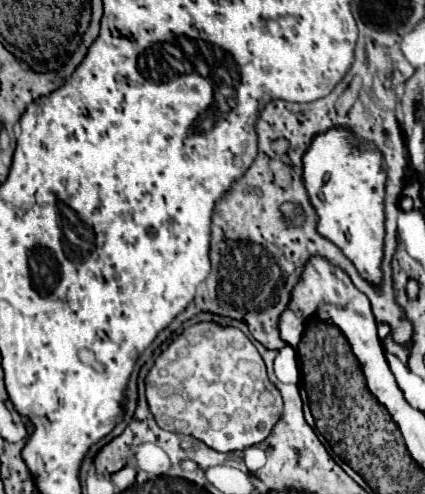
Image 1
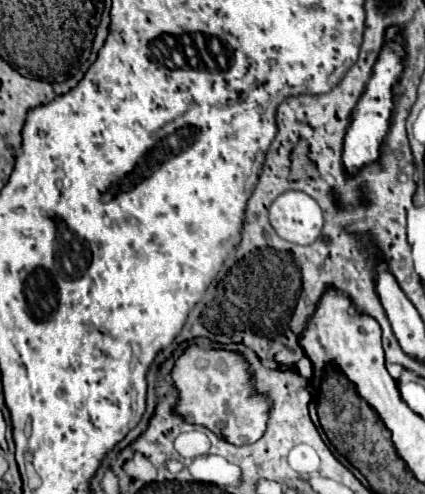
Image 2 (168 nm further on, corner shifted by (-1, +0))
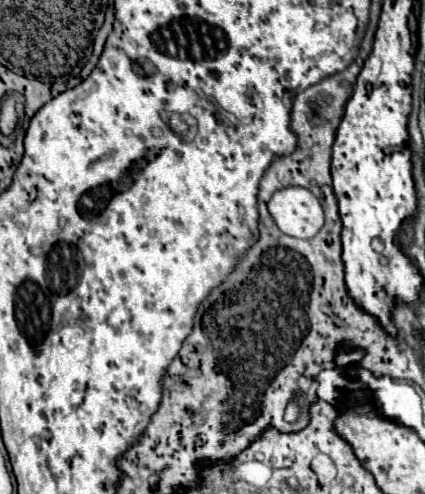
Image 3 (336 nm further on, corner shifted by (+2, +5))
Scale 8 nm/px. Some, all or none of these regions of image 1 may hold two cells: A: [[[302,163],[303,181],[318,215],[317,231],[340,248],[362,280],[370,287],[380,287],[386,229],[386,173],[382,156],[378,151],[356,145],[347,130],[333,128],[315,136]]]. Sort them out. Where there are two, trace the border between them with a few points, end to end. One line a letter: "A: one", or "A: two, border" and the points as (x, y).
A: one

